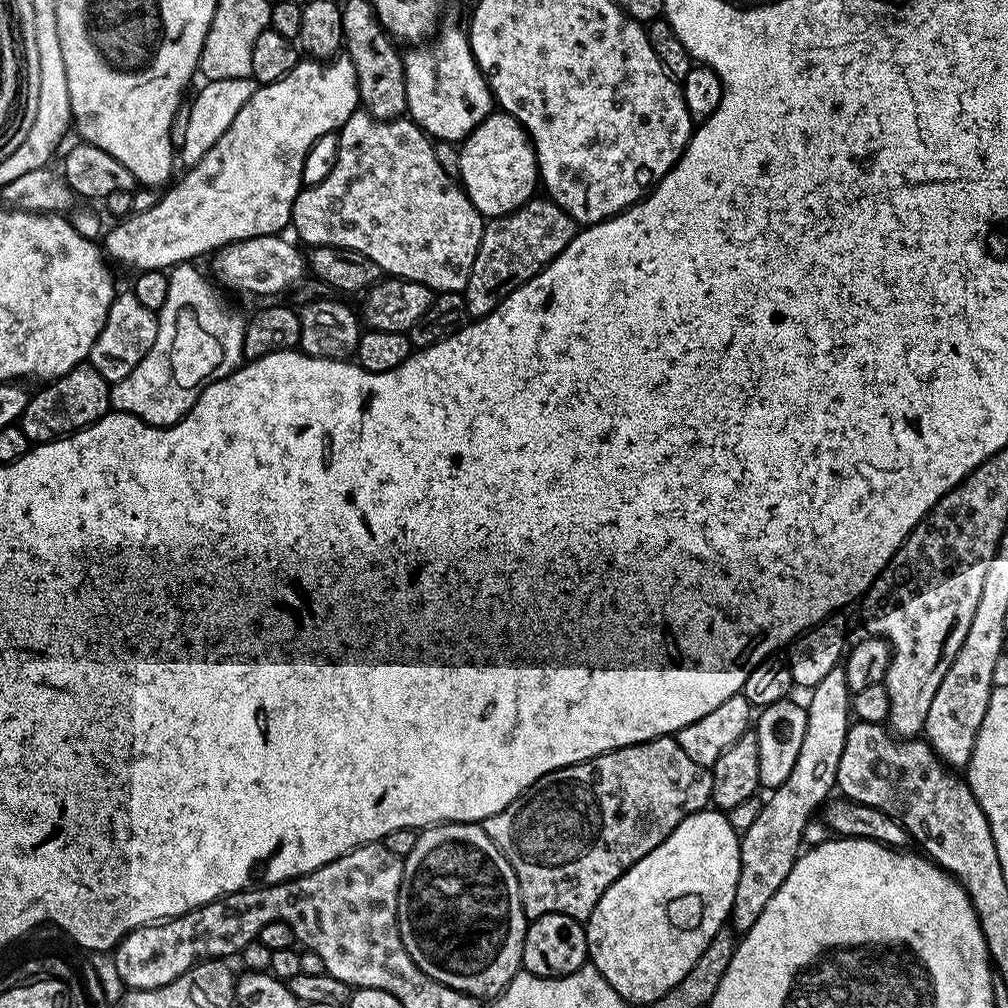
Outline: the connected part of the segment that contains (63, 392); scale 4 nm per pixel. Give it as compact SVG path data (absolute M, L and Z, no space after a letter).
M81 366L70 370L64 376L45 383L41 392L33 391L28 397L28 405L20 415L19 425L26 438L33 444L48 444L61 436L71 436L73 432L87 428L95 420L109 411L108 394L110 381L102 378L98 370L91 366Z

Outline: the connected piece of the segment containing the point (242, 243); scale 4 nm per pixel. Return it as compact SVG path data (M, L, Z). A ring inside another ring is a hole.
M283 235L255 236L236 240L225 248L219 249L211 257L212 272L216 275L217 285L225 284L236 292L249 292L252 296L276 298L279 292L292 290L305 279L306 256L299 252Z

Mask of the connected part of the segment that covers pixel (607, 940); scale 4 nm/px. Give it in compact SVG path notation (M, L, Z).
M705 810L690 814L675 828L670 834L670 838L666 838L666 842L662 842L654 850L650 850L650 854L646 854L646 858L642 858L634 866L630 866L630 870L623 872L612 883L610 890L606 890L606 894L602 894L598 906L594 906L590 918L586 921L588 960L602 974L602 978L606 978L606 982L610 982L610 986L614 986L614 990L618 990L618 994L628 1001L629 1005L647 1006L650 1002L662 998L662 994L666 994L666 990L678 986L678 982L682 982L682 978L686 978L686 974L690 974L694 962L698 962L698 958L702 958L702 954L706 950L706 946L710 946L714 934L718 934L718 930L729 923L734 902L734 890L738 890L739 873L740 836L732 828L727 815L720 810Z

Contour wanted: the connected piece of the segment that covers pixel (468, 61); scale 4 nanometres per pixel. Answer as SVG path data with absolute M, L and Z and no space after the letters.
M444 22L435 39L407 50L403 53L407 115L433 141L463 142L494 111L492 92L474 58L467 31Z

